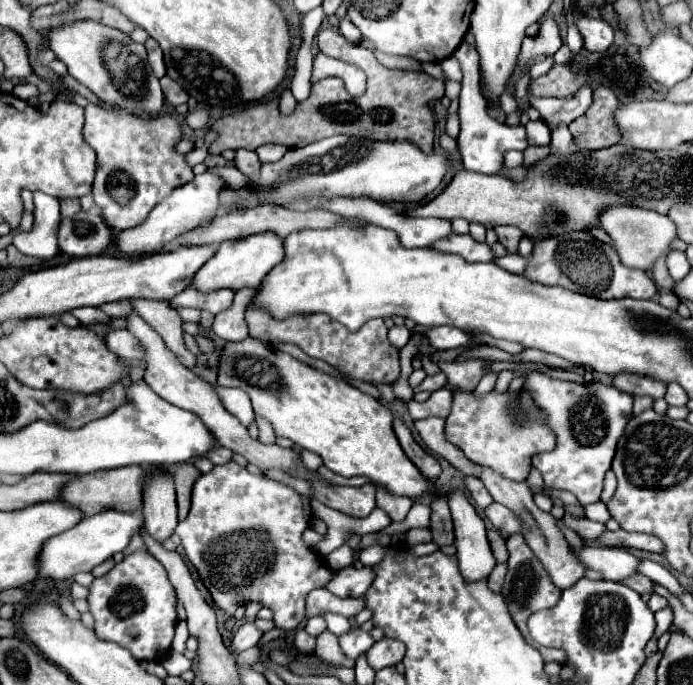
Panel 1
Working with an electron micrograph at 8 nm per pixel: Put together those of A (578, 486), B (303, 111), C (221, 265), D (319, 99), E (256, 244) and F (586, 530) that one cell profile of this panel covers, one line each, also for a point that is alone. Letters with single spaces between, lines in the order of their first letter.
A
B D
C E
F

